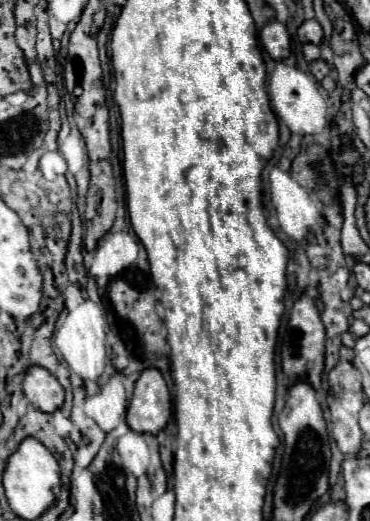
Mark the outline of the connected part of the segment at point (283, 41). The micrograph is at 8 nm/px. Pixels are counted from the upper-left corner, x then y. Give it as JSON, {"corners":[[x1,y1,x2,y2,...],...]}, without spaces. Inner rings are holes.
{"corners":[[270,21,260,31,260,41,262,41,262,47,268,51,268,55,274,61,286,59,290,55,290,35,288,35,286,27,278,21]]}

